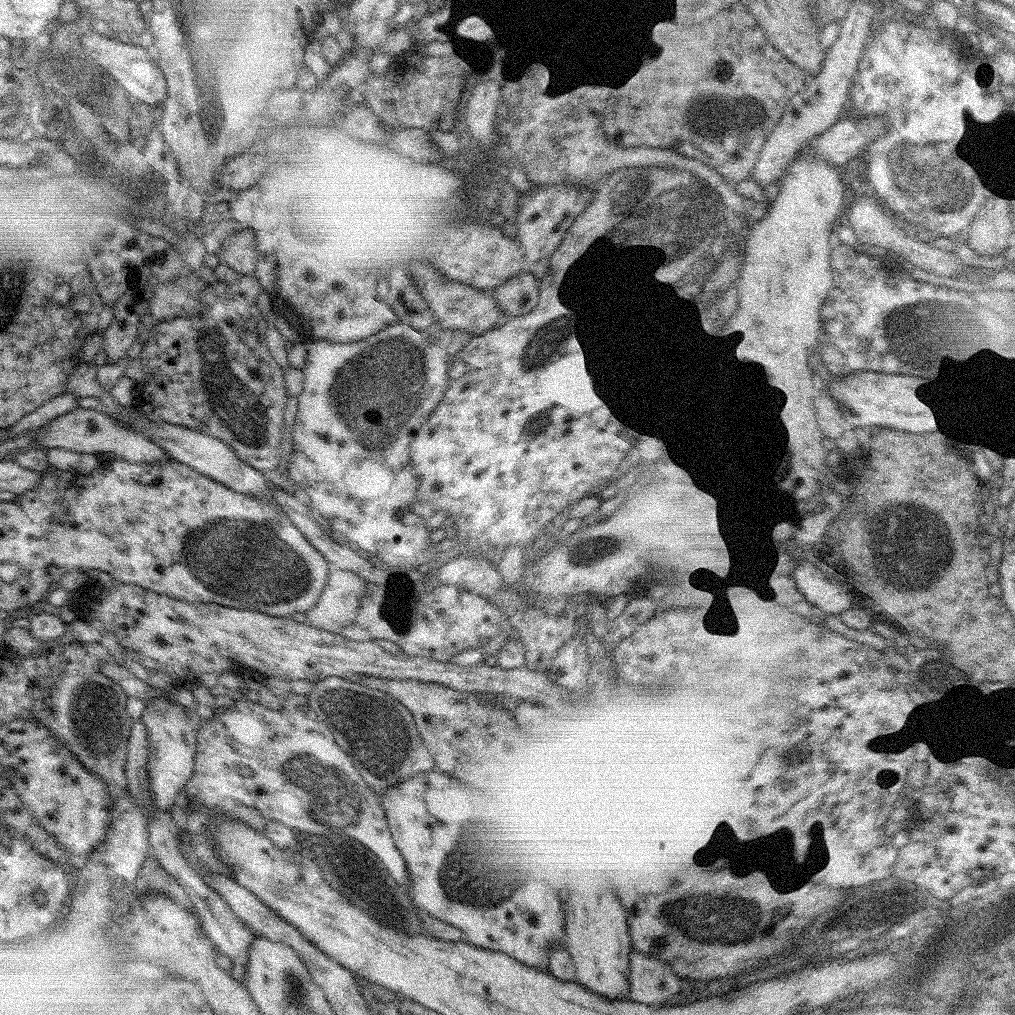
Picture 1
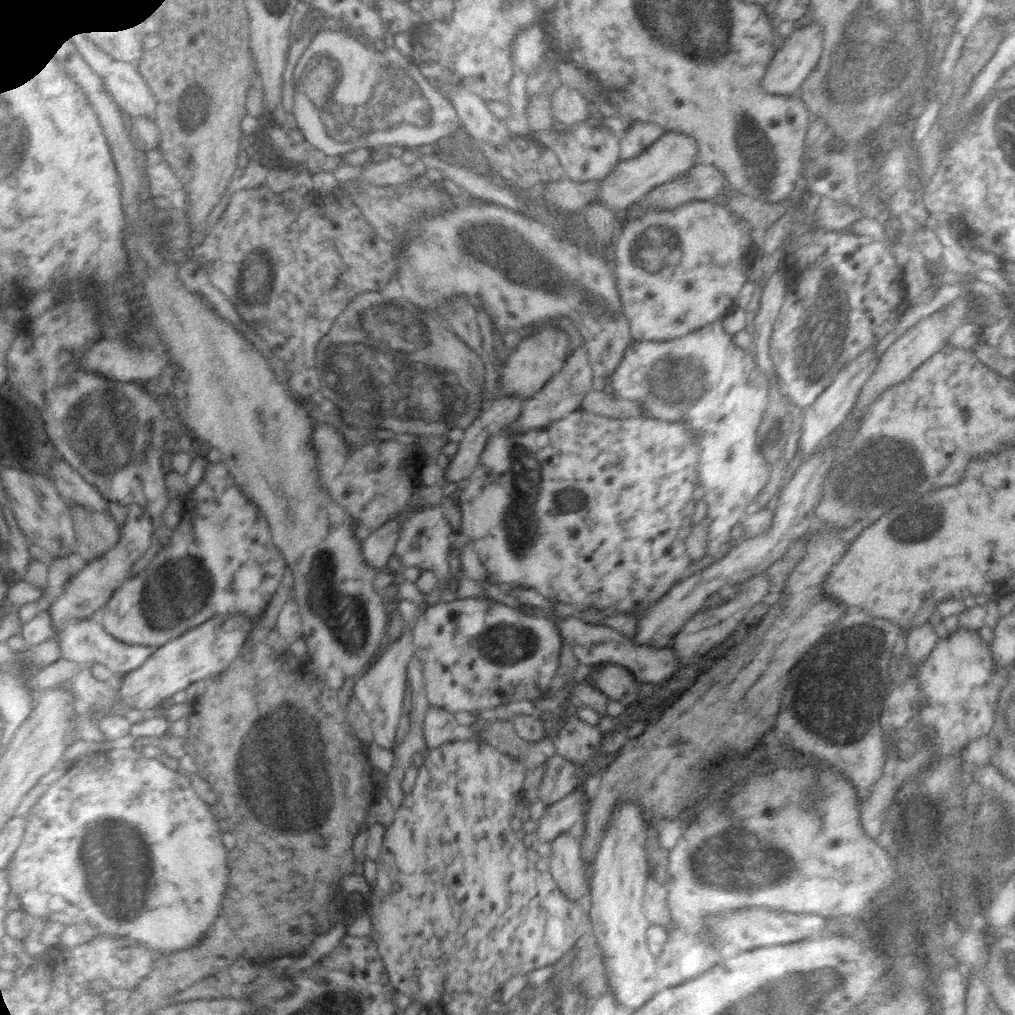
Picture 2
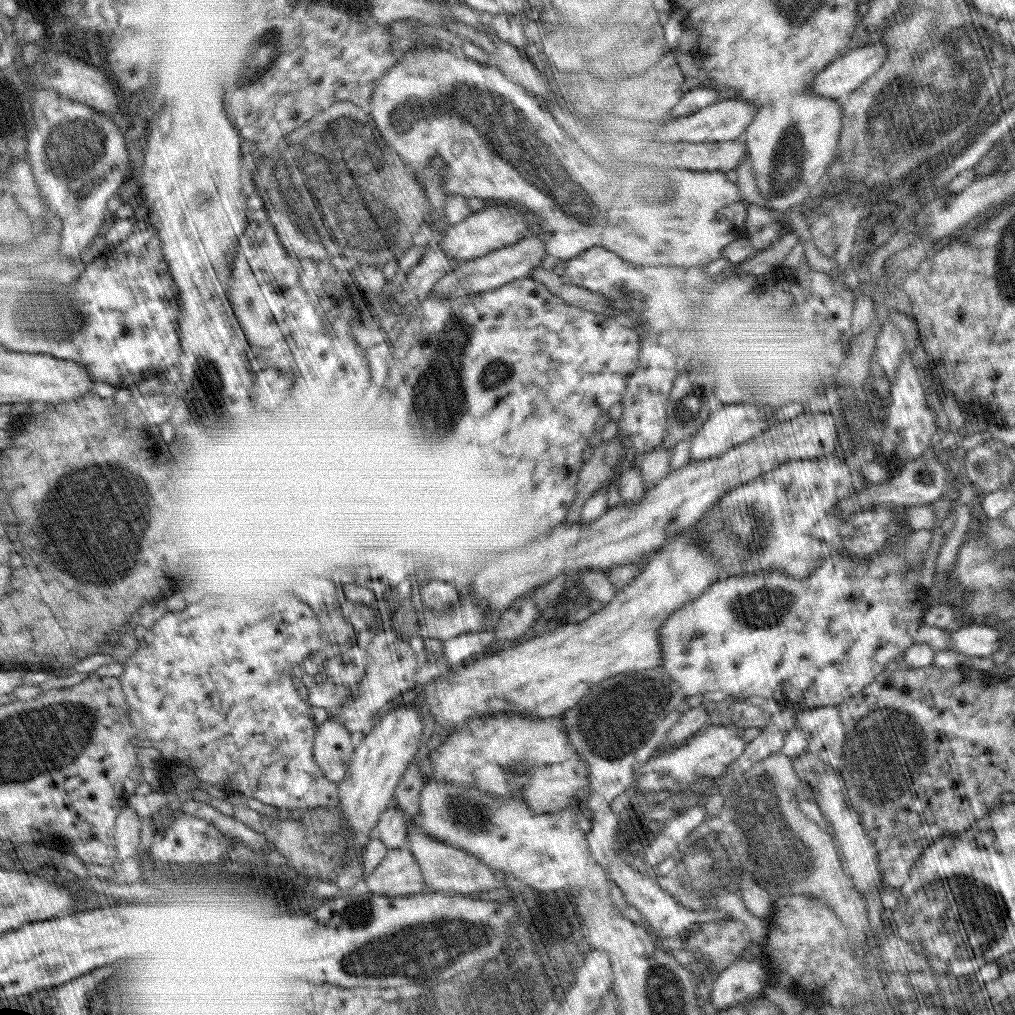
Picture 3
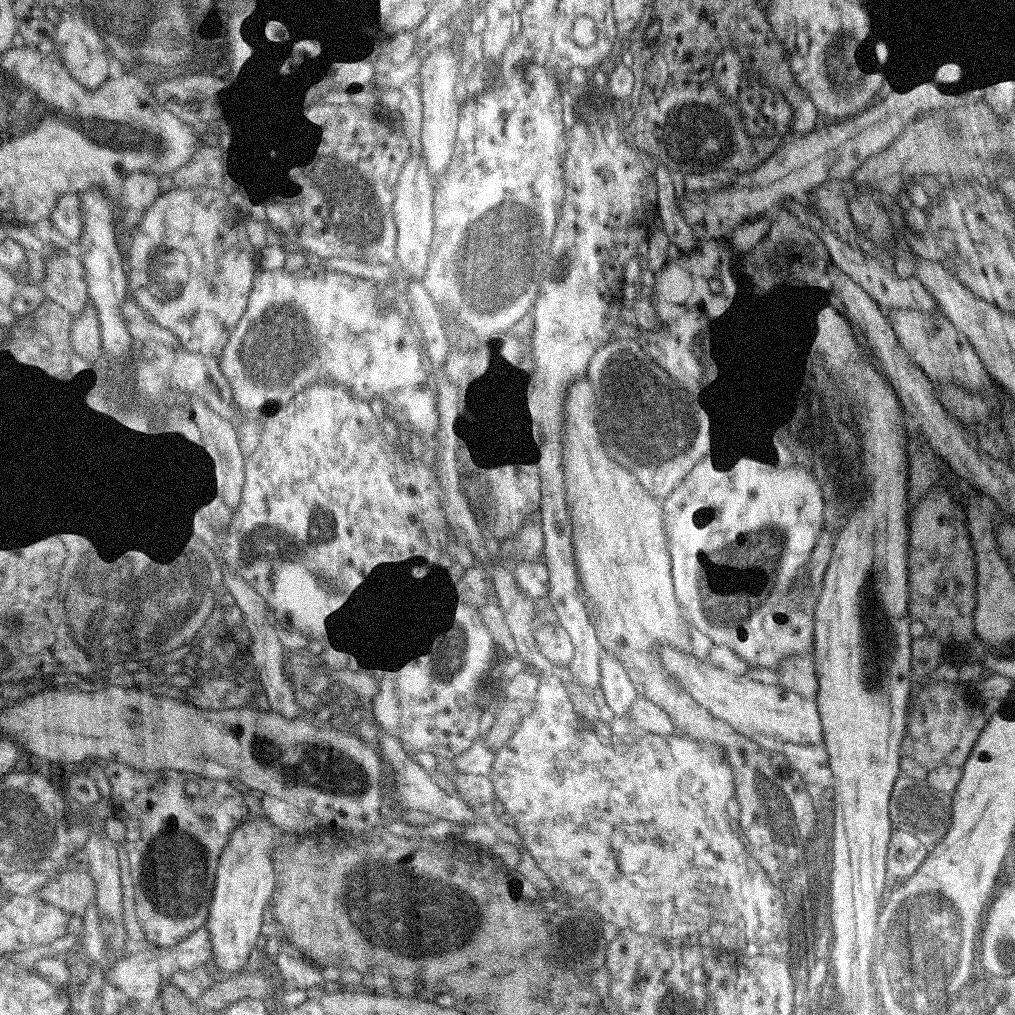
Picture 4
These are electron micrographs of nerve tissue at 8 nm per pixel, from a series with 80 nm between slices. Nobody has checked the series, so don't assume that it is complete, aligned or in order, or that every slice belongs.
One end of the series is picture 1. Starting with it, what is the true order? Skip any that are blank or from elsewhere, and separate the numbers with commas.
1, 4, 2, 3

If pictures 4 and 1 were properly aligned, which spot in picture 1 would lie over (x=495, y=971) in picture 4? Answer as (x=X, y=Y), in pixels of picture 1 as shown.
(x=954, y=614)

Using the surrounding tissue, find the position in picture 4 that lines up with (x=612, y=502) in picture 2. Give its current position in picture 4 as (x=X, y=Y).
(x=341, y=481)

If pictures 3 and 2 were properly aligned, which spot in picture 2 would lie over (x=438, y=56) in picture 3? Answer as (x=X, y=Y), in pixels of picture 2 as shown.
(x=417, y=211)

